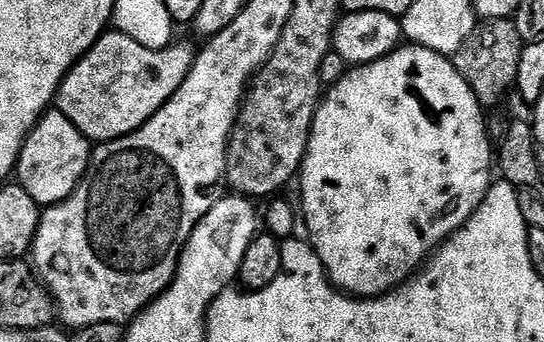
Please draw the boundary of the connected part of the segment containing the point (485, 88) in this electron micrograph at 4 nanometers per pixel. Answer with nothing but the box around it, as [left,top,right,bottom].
[453,18,524,107]

